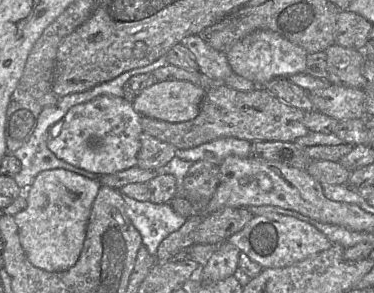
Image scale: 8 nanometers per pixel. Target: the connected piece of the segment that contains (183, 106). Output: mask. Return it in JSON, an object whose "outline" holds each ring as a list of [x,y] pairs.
{"outline":[[[188,81],[157,82],[144,89],[132,104],[141,117],[181,123],[198,116],[205,90]]]}

